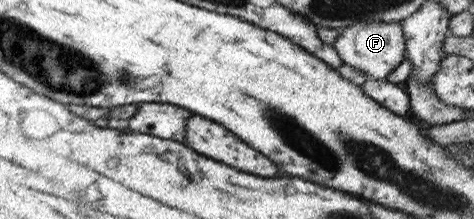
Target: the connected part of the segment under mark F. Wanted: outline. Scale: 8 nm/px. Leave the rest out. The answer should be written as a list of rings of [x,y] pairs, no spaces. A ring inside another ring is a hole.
[[[369,20],[339,29],[331,46],[344,65],[361,71],[369,80],[385,81],[387,75],[405,59],[405,43],[400,22],[395,20]]]

